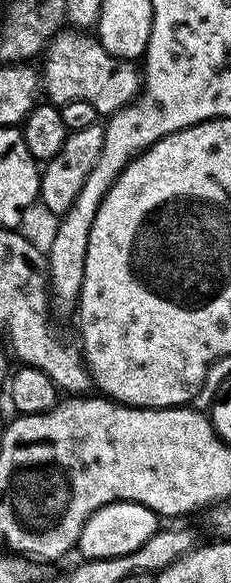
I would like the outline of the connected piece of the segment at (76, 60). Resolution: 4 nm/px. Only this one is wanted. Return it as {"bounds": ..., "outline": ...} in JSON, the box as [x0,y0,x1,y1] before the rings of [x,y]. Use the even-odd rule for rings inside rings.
{"bounds":[42,28,142,116],"outline":[[[68,28],[59,32],[46,49],[45,60],[42,65],[44,96],[60,108],[68,102],[86,101],[95,106],[100,116],[111,116],[129,105],[142,89],[142,72],[135,61],[115,59],[95,37],[80,30]]]}

